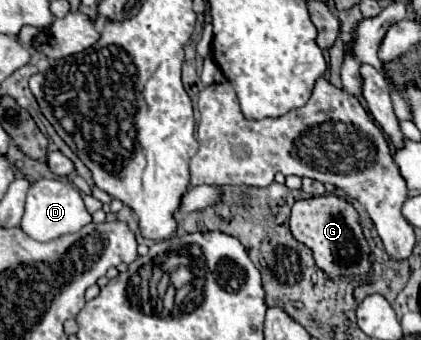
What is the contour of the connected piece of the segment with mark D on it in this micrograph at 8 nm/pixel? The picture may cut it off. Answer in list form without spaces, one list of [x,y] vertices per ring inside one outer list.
[[[37,180],[31,184],[25,202],[25,214],[21,218],[21,230],[39,242],[55,240],[63,234],[71,234],[81,230],[91,222],[91,214],[85,210],[83,198],[79,190],[61,180]]]

